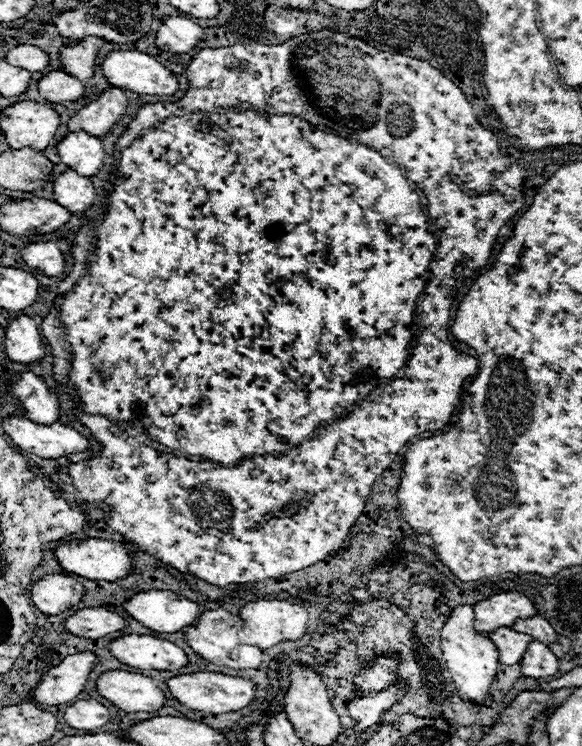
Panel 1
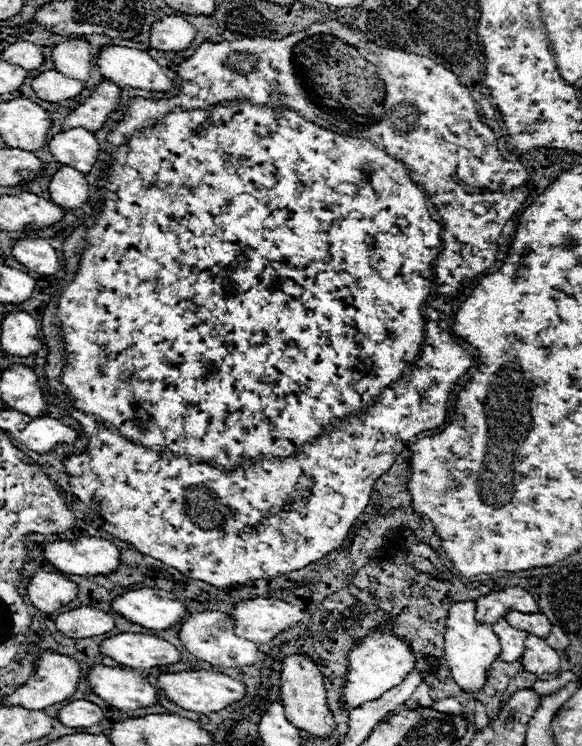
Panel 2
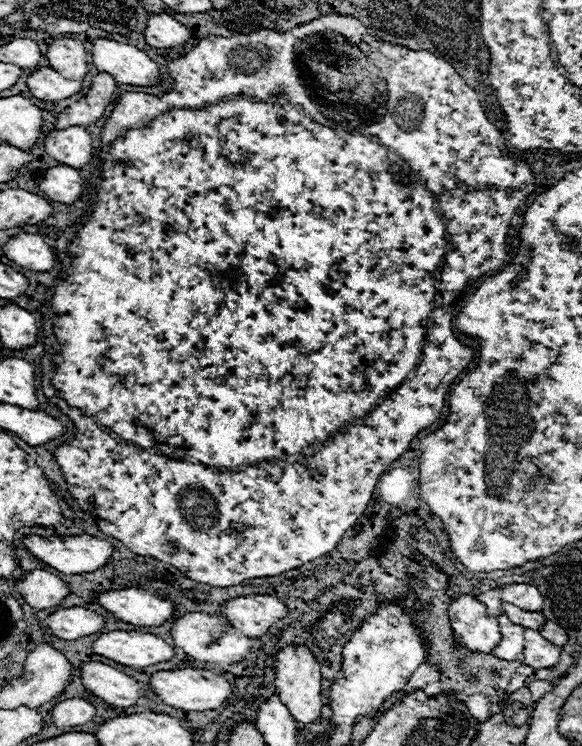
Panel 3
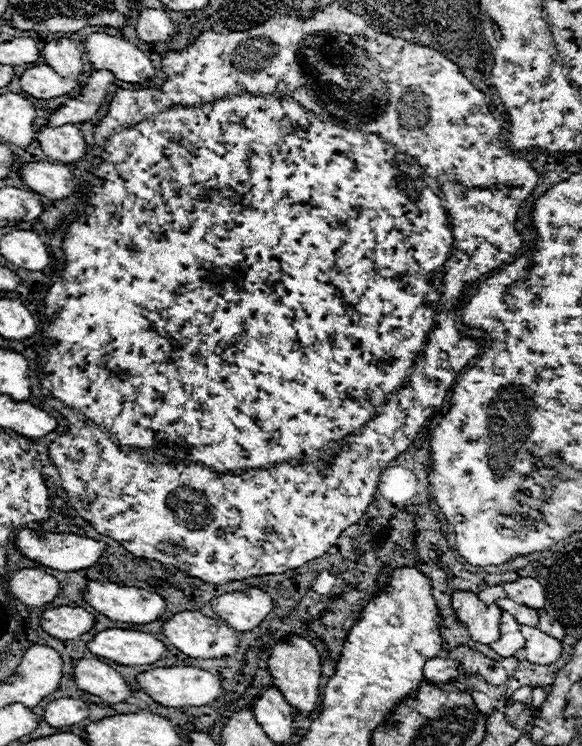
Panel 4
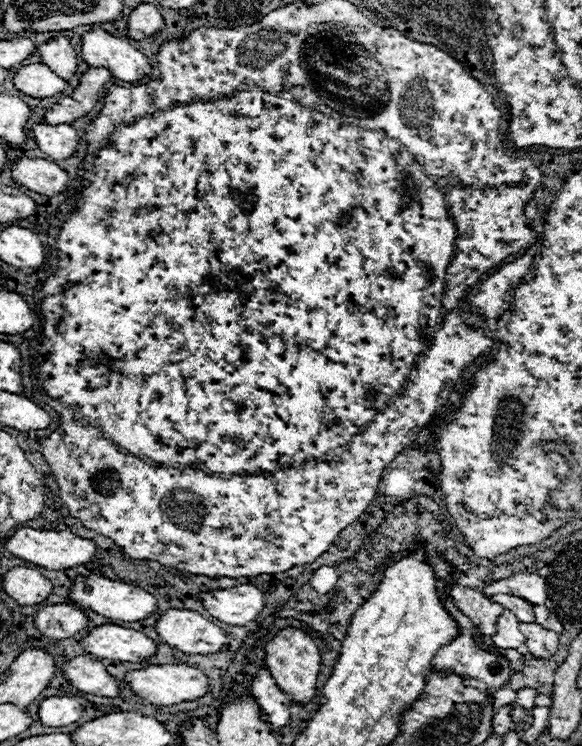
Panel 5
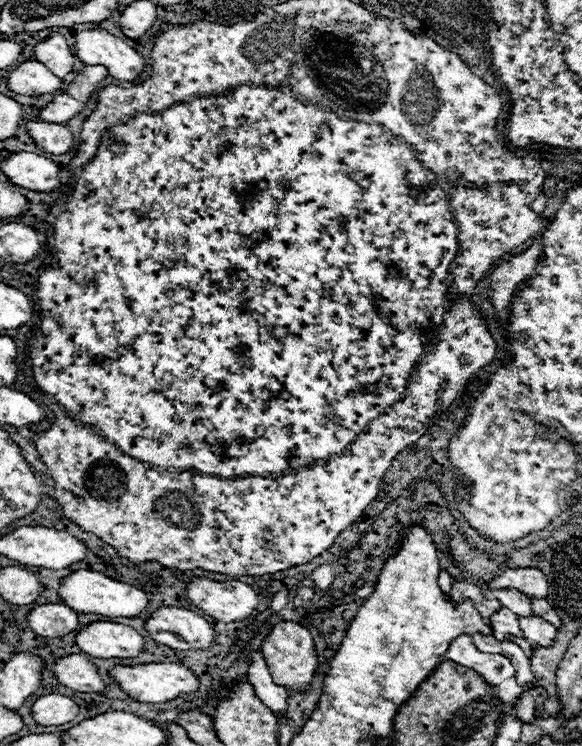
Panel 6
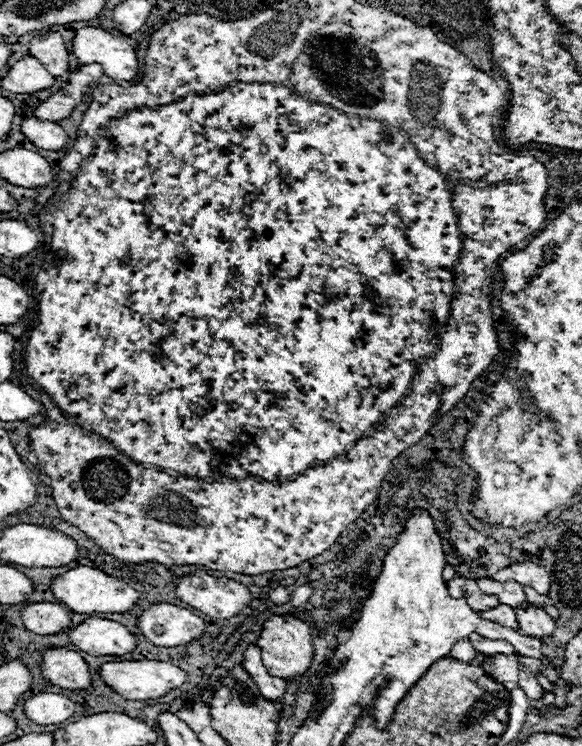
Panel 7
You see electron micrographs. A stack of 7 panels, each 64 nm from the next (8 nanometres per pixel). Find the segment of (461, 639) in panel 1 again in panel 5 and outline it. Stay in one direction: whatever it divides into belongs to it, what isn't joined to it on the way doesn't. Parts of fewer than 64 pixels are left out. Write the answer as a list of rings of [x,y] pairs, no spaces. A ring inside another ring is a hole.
[[[452,586],[450,598],[454,606],[470,618],[472,626],[478,630],[480,636],[492,638],[496,634],[496,620],[504,610],[500,604],[484,598],[482,592],[466,586]]]

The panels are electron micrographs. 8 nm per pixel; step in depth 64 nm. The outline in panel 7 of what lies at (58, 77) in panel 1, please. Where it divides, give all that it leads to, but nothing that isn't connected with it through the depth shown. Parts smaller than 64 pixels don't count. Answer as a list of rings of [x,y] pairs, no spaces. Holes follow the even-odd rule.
[[[24,56],[2,78],[2,88],[14,94],[32,94],[50,88],[54,82],[56,78],[36,58]]]

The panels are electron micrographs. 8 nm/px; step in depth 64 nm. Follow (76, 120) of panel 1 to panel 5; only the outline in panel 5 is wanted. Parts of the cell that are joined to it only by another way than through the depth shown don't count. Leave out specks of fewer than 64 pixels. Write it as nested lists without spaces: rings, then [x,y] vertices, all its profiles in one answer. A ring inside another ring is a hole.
[[[88,68],[86,74],[82,74],[80,86],[74,90],[74,94],[66,96],[62,102],[46,110],[46,124],[72,124],[74,120],[86,116],[100,100],[102,90],[110,78],[112,74],[106,68]]]

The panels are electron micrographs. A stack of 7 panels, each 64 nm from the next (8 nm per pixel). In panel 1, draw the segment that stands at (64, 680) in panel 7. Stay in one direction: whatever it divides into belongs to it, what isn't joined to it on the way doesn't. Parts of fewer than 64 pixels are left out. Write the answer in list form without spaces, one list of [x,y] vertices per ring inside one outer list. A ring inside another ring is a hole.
[[[102,672],[96,686],[106,700],[126,712],[156,712],[166,702],[164,692],[148,676],[134,672]]]

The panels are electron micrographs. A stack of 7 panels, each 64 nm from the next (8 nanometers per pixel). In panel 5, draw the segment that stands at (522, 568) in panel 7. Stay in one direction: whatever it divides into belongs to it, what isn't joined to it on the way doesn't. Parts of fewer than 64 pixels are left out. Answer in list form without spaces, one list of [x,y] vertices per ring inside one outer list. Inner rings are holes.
[[[520,572],[506,580],[492,582],[484,588],[486,598],[492,598],[494,594],[512,594],[512,596],[524,598],[526,602],[538,606],[538,604],[546,602],[546,584],[538,574]]]

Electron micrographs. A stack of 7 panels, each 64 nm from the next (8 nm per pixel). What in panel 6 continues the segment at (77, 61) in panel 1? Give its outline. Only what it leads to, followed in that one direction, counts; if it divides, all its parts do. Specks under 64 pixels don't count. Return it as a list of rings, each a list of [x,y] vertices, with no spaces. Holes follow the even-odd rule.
[[[54,32],[50,38],[38,42],[34,46],[34,58],[38,62],[42,62],[44,66],[48,66],[48,70],[52,70],[52,74],[56,74],[58,78],[64,78],[72,72],[74,66],[74,52],[68,46],[66,38],[58,32]]]

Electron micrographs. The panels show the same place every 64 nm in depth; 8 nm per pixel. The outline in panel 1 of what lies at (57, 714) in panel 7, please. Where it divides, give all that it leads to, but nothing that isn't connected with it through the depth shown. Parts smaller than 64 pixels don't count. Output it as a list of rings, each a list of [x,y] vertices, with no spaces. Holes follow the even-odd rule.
[[[88,698],[88,700],[76,700],[72,706],[66,708],[64,720],[68,726],[76,730],[94,730],[102,728],[110,722],[110,712],[104,704]]]

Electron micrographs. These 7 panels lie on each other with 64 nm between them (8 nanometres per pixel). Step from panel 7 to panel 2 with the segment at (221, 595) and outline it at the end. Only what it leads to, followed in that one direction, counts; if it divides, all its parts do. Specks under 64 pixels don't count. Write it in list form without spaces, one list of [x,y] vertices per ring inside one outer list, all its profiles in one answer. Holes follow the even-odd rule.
[[[254,598],[238,602],[232,618],[236,618],[238,636],[256,644],[268,644],[274,636],[302,622],[304,610],[276,598]]]

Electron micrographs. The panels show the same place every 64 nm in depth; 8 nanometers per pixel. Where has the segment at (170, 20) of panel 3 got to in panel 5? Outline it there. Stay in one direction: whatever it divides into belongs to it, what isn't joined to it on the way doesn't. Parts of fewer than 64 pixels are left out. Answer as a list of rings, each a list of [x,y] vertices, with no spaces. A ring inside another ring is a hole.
[[[140,4],[132,10],[128,18],[128,36],[134,40],[142,40],[154,36],[164,28],[164,16],[152,4]]]

